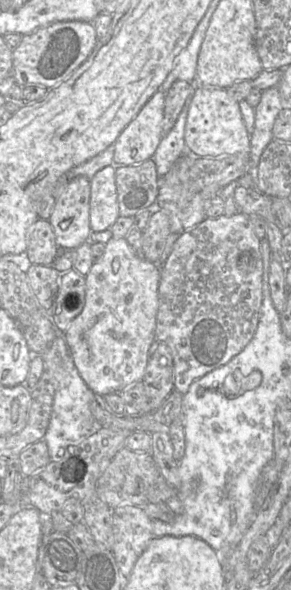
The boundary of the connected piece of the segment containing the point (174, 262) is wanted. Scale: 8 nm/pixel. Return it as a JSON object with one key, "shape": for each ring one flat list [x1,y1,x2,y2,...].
{"shape":[[239,211,230,217,223,214,217,218,205,218,201,223,179,236,173,245,169,257,161,265,155,338,159,343,165,343,171,351,174,364,174,390,180,392,182,395,187,392,193,381,225,365,234,356,239,354,254,336,260,318,262,303,262,255,260,242,261,240,253,231,249,216]]}

